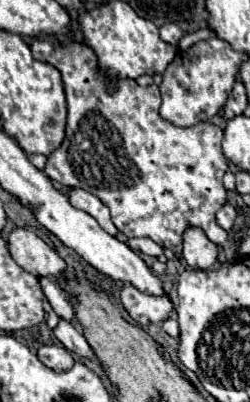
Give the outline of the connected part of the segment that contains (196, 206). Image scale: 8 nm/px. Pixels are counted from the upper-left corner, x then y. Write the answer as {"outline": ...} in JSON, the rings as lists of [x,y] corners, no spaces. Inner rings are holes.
{"outline":[[[47,39],[31,41],[33,57],[57,67],[63,75],[65,95],[67,95],[67,129],[65,139],[59,149],[55,149],[45,165],[45,175],[65,189],[85,189],[99,197],[111,211],[111,221],[127,237],[149,237],[161,247],[171,249],[181,257],[183,233],[189,227],[199,227],[209,241],[223,245],[227,233],[215,223],[215,213],[227,201],[227,191],[223,193],[223,175],[229,169],[227,159],[221,151],[221,129],[213,123],[197,123],[193,127],[175,127],[173,123],[161,119],[161,95],[157,85],[141,87],[133,79],[117,83],[115,93],[105,93],[105,77],[97,71],[95,53],[77,41],[51,43]]]}

